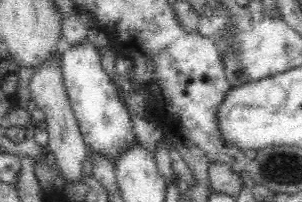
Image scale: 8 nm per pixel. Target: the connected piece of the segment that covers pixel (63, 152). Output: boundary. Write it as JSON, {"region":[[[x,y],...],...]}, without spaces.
{"region":[[[61,55],[56,59],[50,59],[42,68],[39,68],[32,76],[30,87],[30,98],[36,104],[38,111],[43,111],[45,121],[47,122],[46,132],[49,134],[48,143],[45,150],[52,152],[56,159],[57,168],[65,183],[76,184],[82,180],[82,162],[87,153],[87,146],[80,134],[78,121],[72,112],[66,89],[64,86],[64,77],[61,69]]]}

